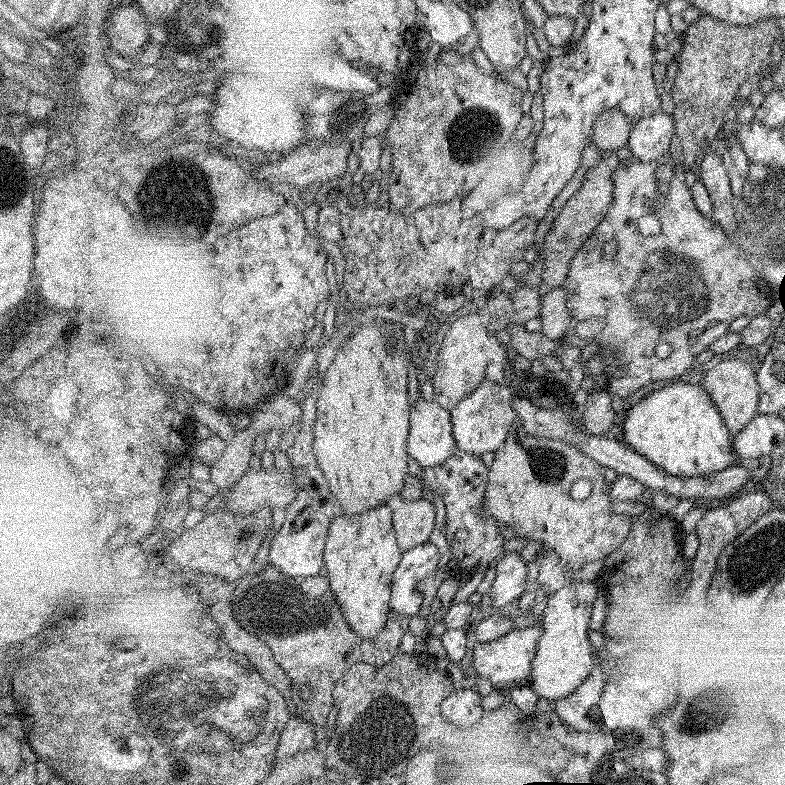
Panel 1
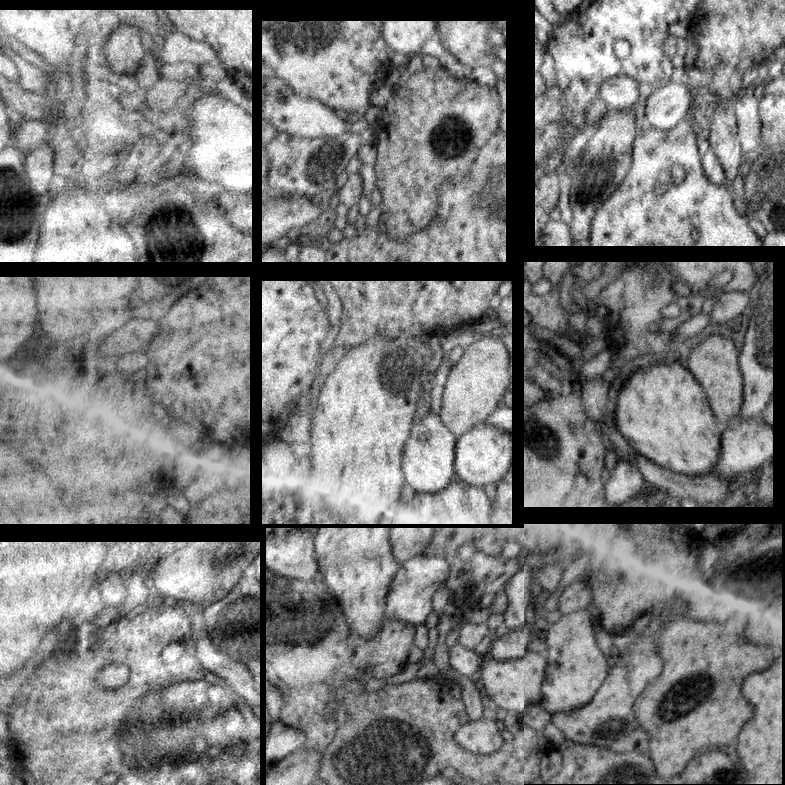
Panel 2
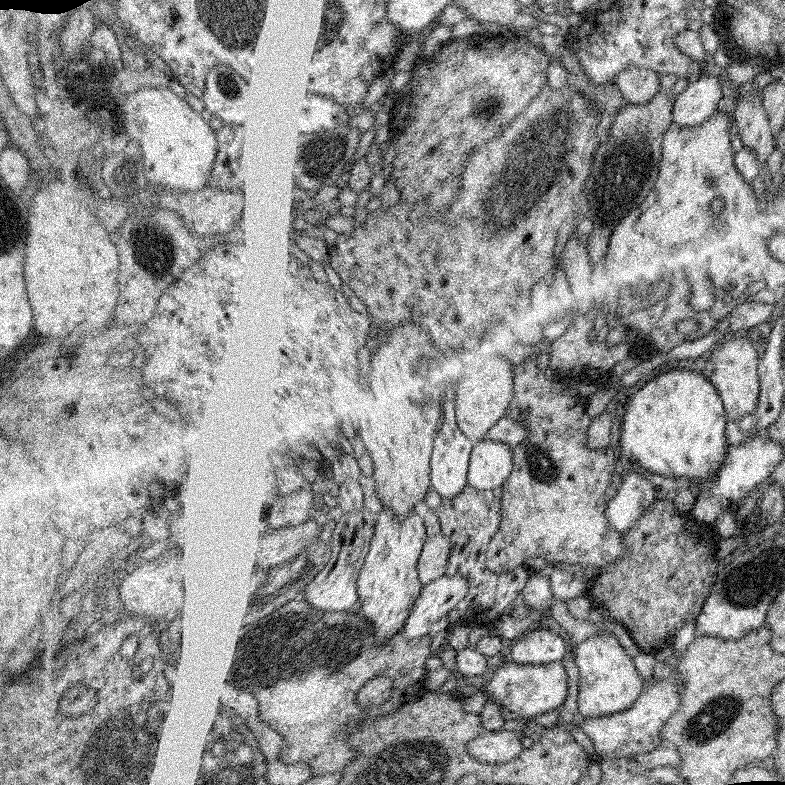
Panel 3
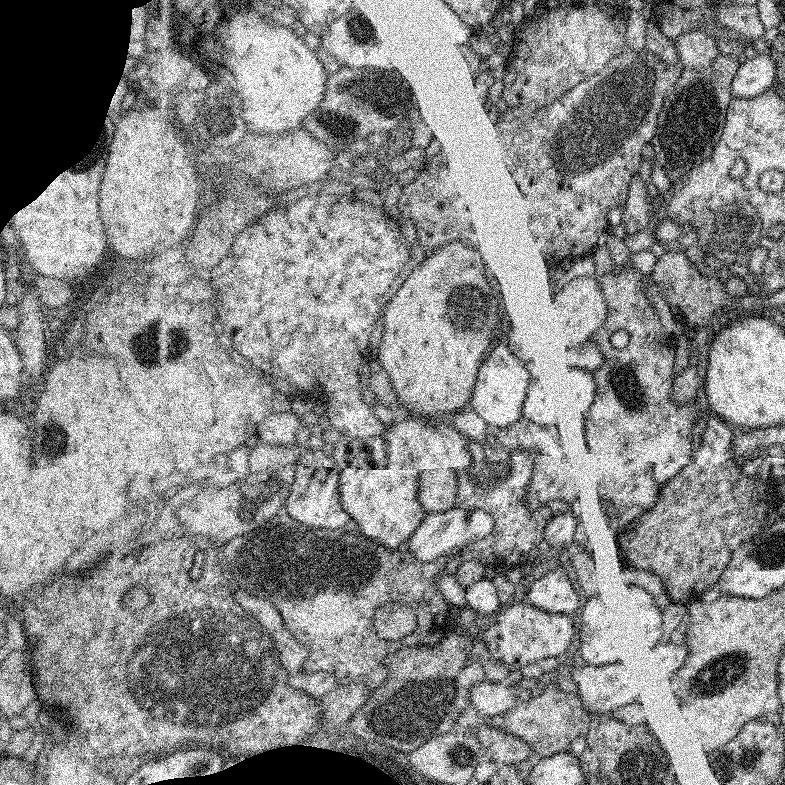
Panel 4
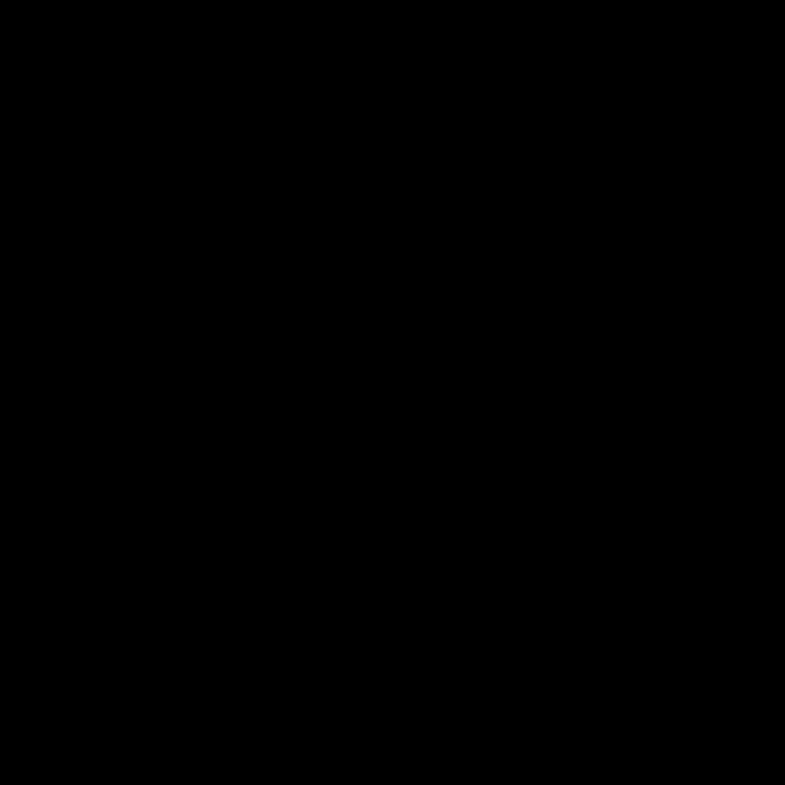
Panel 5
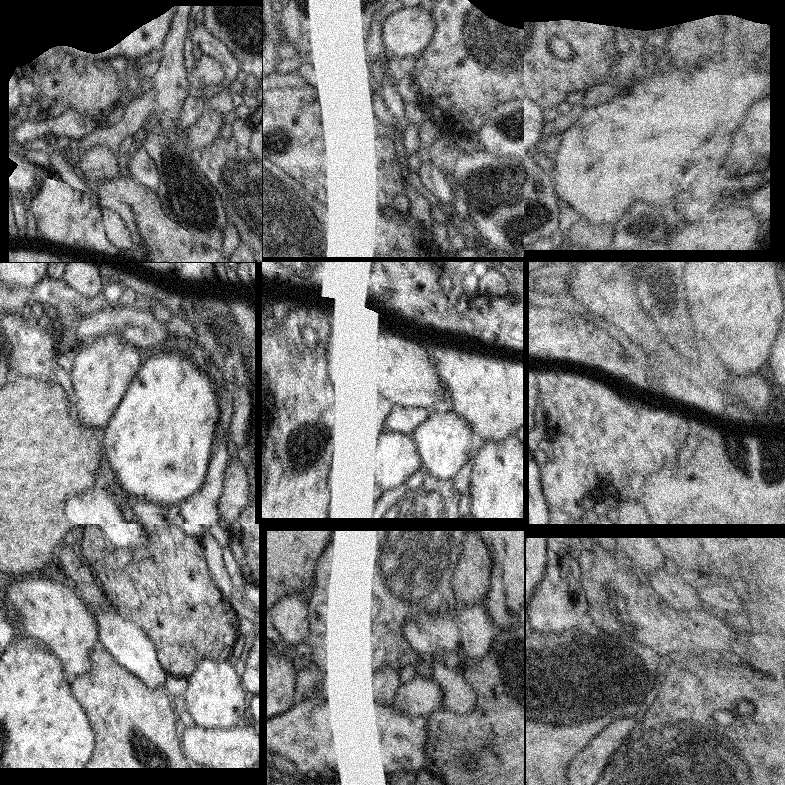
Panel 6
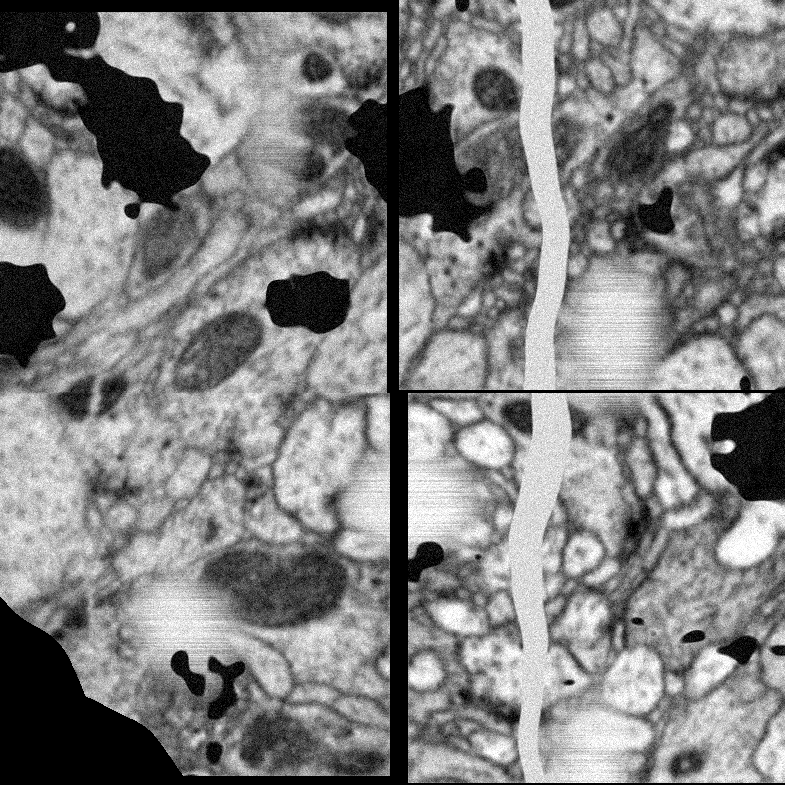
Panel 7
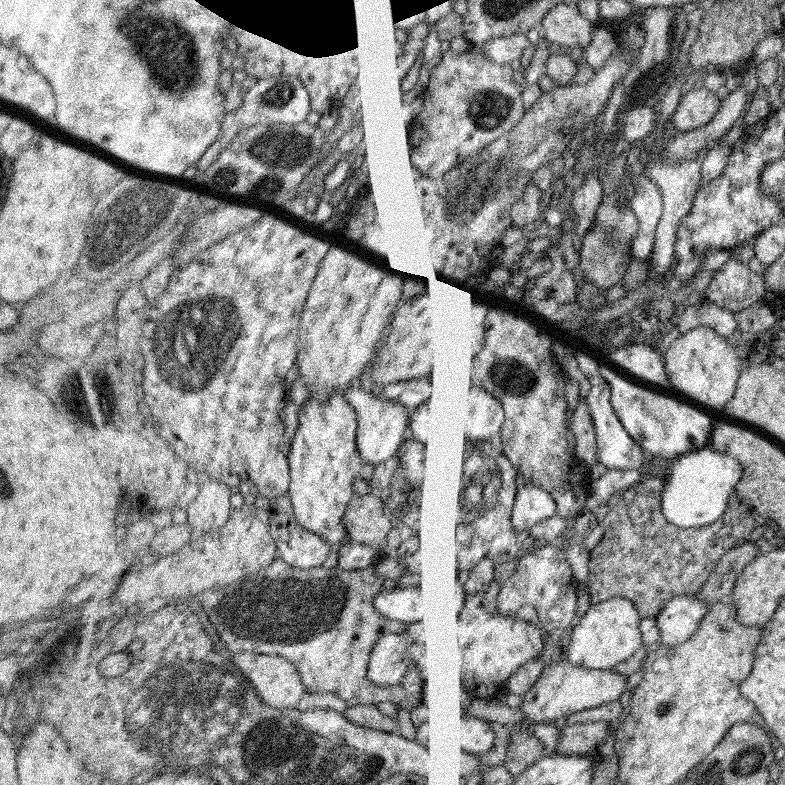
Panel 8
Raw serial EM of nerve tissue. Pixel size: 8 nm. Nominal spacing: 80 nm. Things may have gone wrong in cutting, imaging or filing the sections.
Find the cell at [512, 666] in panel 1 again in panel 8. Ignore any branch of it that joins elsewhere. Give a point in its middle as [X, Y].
[479, 647]

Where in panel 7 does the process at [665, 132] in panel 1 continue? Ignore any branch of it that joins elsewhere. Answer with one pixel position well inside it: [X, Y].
[680, 135]

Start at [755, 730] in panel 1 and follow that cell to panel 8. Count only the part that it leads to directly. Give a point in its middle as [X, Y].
[682, 711]

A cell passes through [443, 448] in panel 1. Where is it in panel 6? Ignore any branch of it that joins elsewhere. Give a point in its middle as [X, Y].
[444, 441]

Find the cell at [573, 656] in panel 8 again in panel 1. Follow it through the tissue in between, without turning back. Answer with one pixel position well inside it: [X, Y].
[565, 653]

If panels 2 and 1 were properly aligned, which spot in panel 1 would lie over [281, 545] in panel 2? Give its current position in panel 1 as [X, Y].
[290, 541]

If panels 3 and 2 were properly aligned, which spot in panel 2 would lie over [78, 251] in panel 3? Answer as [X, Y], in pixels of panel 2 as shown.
[88, 244]

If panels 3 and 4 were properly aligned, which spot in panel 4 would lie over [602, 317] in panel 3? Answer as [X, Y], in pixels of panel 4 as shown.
[689, 257]

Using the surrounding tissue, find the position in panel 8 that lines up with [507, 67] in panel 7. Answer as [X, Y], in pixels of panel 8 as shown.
[502, 89]

